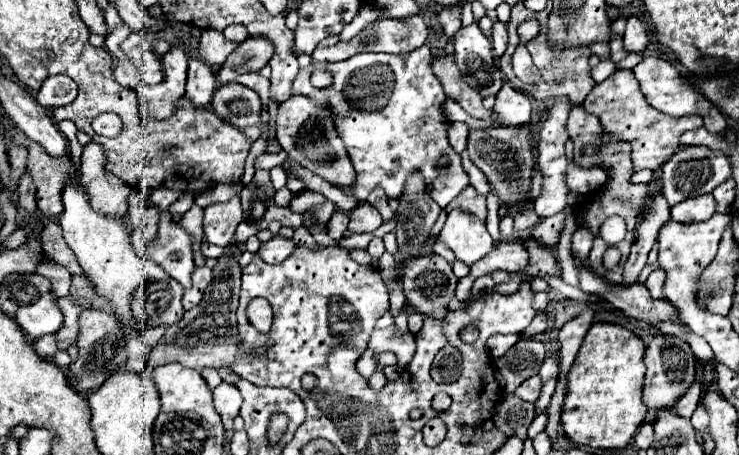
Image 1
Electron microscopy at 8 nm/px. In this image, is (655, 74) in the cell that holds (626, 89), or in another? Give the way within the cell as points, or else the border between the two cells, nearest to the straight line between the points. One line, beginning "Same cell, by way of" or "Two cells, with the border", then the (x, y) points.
Two cells, with the border (632, 69), (642, 95), (644, 95), (645, 100), (654, 109), (677, 118), (691, 114), (700, 115), (703, 119), (703, 126)

